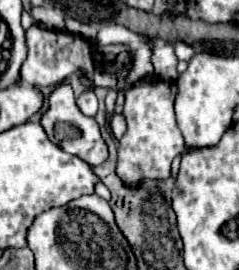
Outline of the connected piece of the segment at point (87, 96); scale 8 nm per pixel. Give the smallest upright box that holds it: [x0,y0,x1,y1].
[76,90,98,116]

